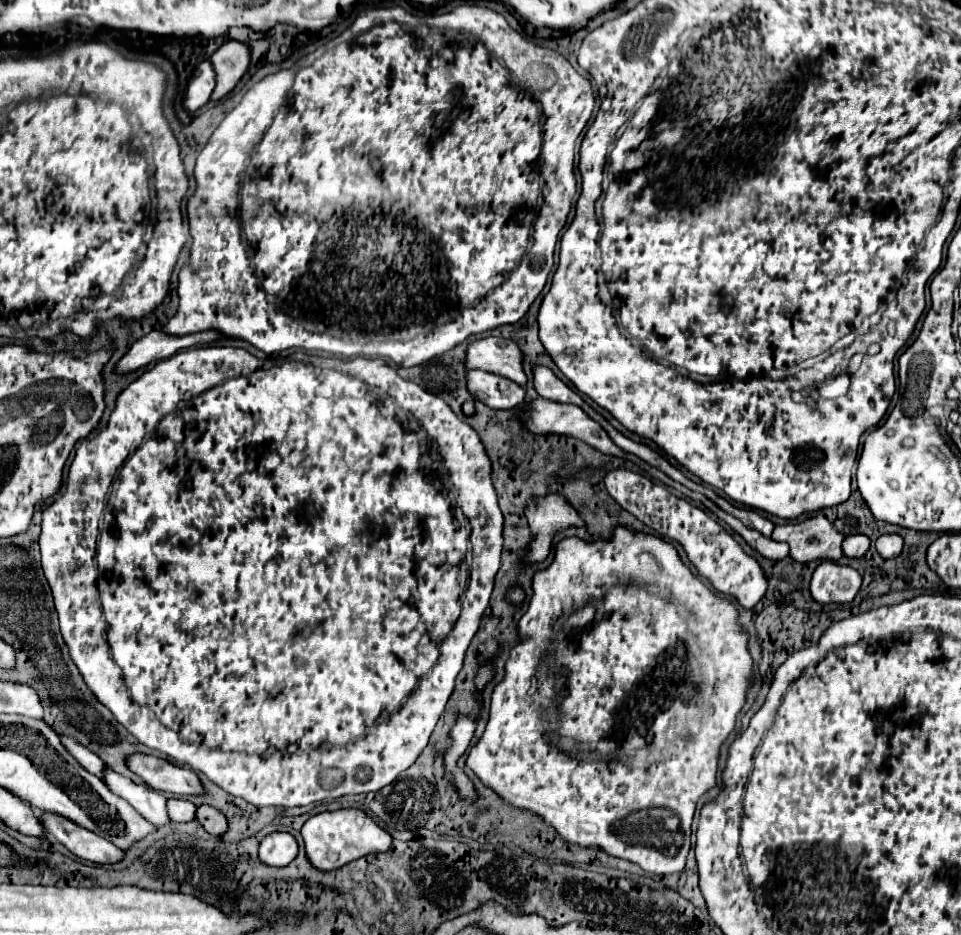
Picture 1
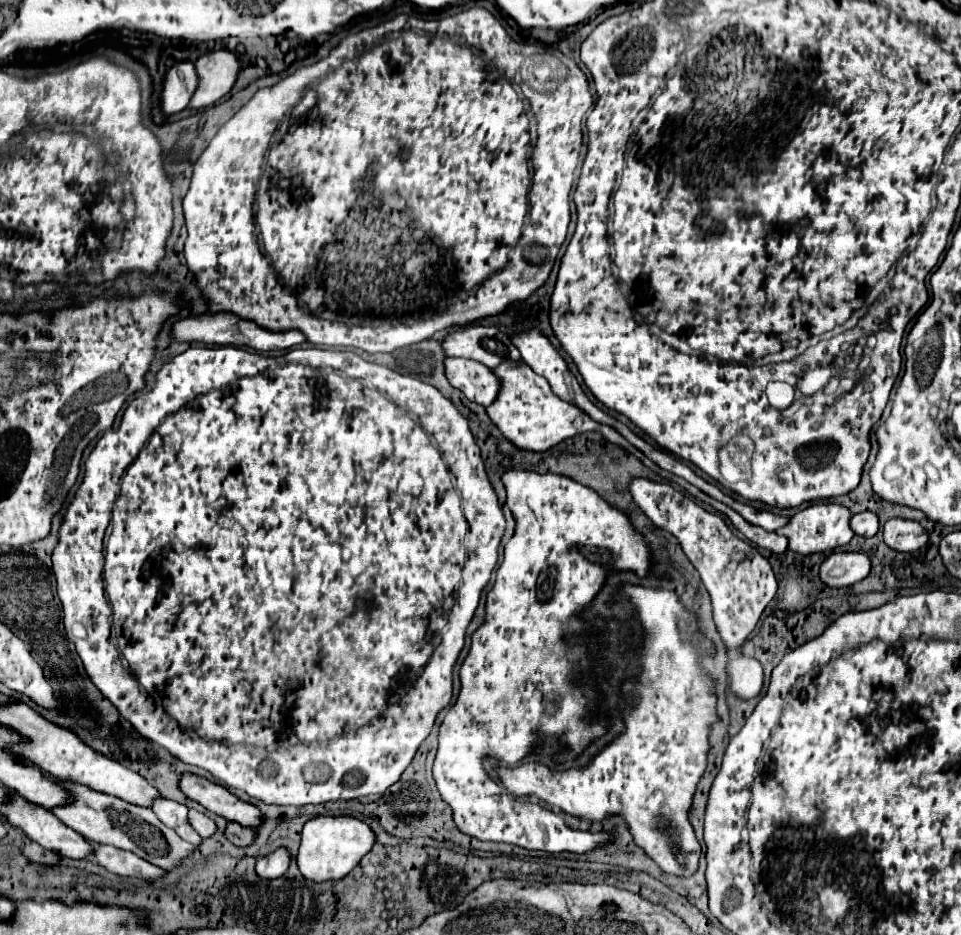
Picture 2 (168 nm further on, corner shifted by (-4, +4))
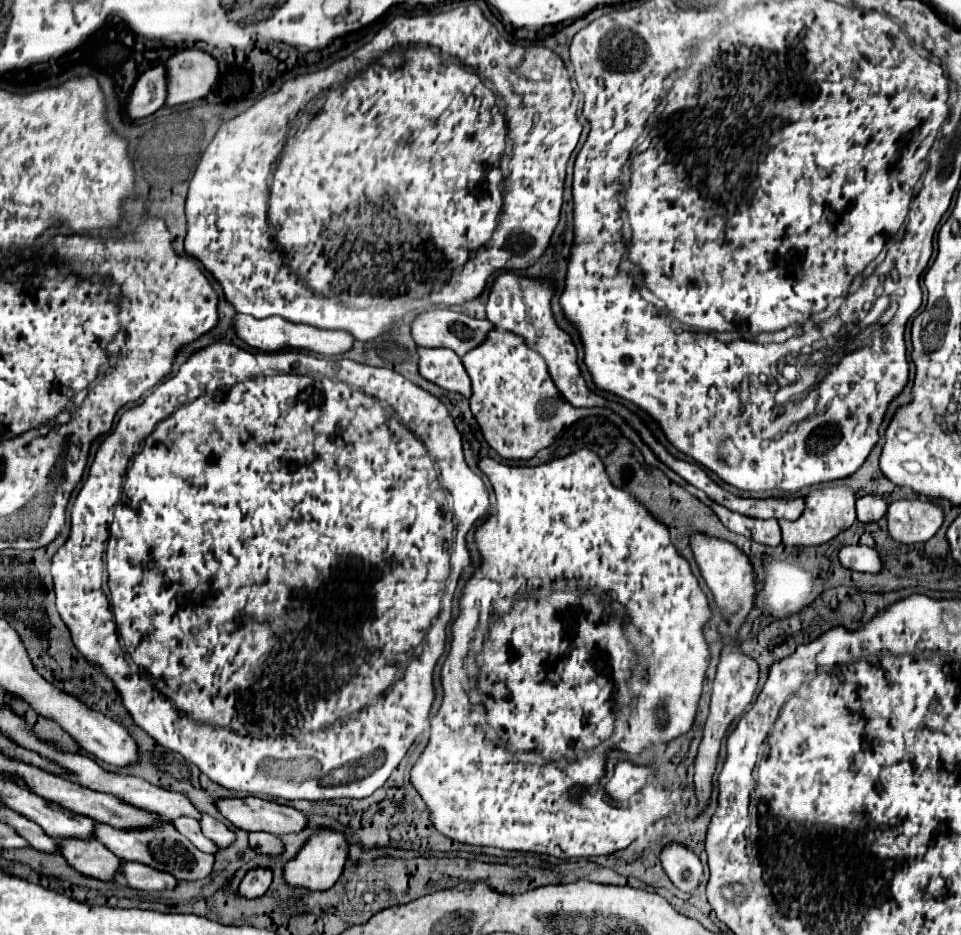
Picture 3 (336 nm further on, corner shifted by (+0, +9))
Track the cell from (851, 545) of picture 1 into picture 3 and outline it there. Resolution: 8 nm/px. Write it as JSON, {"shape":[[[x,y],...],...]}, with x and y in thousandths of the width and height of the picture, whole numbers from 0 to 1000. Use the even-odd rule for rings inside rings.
{"shape":[[[901,529],[891,536],[891,551],[893,551],[893,557],[897,559],[914,557],[922,549],[922,544],[924,544],[924,538],[912,529]]]}

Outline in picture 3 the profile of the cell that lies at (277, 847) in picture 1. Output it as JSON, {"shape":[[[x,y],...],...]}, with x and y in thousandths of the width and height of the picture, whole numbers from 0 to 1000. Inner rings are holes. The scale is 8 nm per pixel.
{"shape":[[[264,927],[252,940],[252,944],[248,949],[248,955],[254,957],[254,959],[271,959],[271,957],[277,955],[281,944],[283,944],[283,929]]]}

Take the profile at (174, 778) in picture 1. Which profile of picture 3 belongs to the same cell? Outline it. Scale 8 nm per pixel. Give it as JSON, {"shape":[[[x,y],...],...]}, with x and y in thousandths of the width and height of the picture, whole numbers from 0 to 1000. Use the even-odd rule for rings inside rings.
{"shape":[[[239,852],[225,855],[227,867],[254,889],[277,889],[283,893],[310,891],[318,882],[318,872],[285,857],[271,852]]]}

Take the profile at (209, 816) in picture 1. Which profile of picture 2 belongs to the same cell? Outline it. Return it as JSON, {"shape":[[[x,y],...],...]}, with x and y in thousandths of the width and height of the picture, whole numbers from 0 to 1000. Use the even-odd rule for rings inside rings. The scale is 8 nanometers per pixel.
{"shape":[[[237,879],[235,883],[235,896],[246,905],[262,905],[266,898],[266,892],[262,886],[252,886],[250,881]]]}

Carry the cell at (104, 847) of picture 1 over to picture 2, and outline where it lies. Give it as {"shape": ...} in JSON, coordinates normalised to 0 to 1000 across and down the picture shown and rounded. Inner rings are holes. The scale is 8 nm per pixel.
{"shape":[[[98,903],[98,920],[117,935],[131,937],[131,939],[146,939],[152,943],[160,943],[173,935],[171,930],[144,918],[142,913],[108,903]]]}

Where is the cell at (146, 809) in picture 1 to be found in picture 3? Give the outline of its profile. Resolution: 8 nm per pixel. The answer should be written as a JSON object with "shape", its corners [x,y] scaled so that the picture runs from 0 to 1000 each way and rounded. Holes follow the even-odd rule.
{"shape":[[[185,874],[185,876],[181,876],[179,880],[181,880],[181,884],[183,884],[191,895],[196,895],[208,910],[212,910],[212,912],[225,912],[227,906],[225,906],[219,897],[214,897],[214,895],[210,893],[208,882],[206,882],[204,876],[200,876],[200,874]]]}

